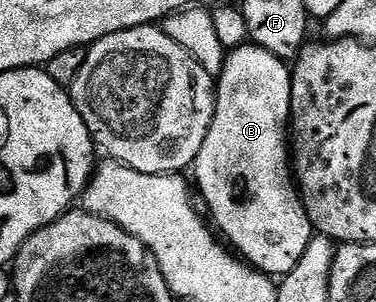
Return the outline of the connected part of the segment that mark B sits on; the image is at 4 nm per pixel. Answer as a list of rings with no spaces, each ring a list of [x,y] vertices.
[[[254,44],[239,46],[230,51],[223,61],[222,72],[217,76],[215,115],[211,121],[211,131],[205,136],[205,144],[201,144],[201,152],[195,157],[193,167],[195,178],[199,181],[199,190],[211,209],[210,221],[217,230],[219,225],[218,233],[254,269],[261,270],[268,276],[288,274],[297,260],[305,256],[305,248],[313,236],[307,209],[303,207],[303,199],[293,177],[293,158],[289,153],[291,71],[292,67],[284,59],[273,56],[273,52],[265,52],[265,48]]]

